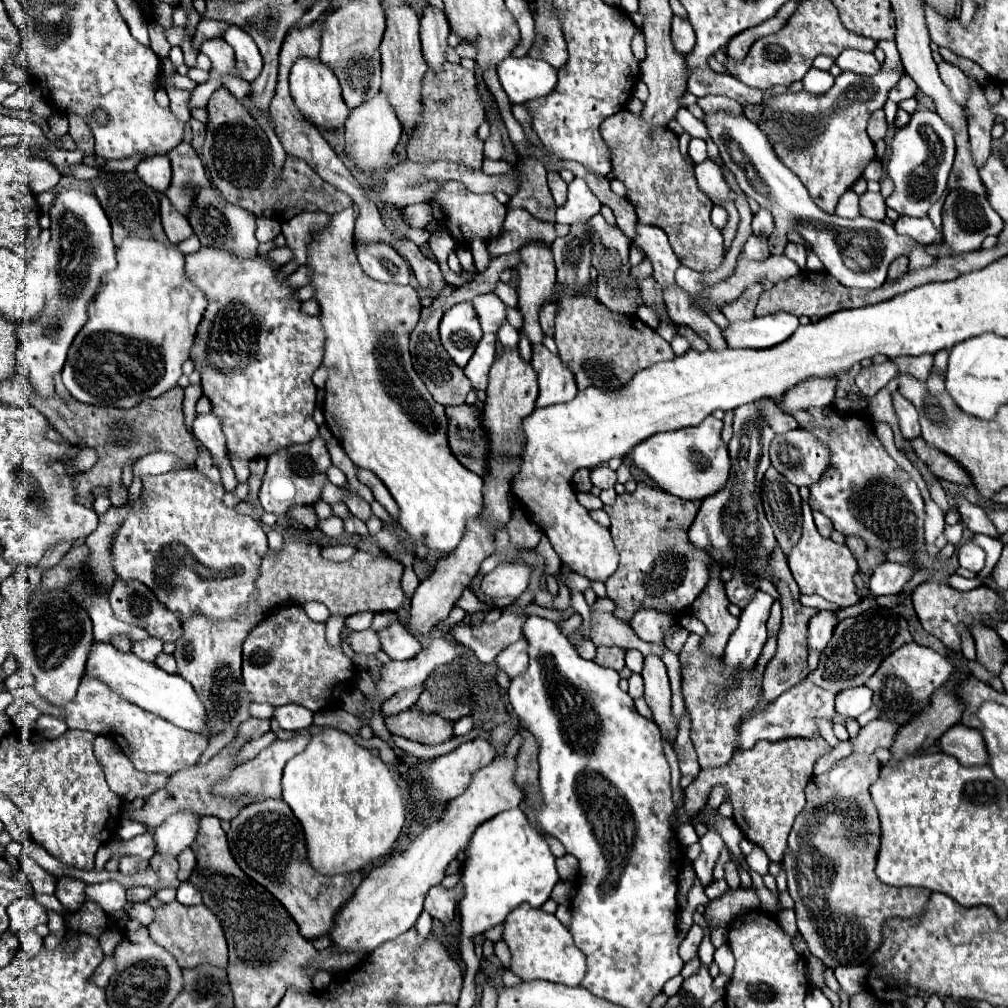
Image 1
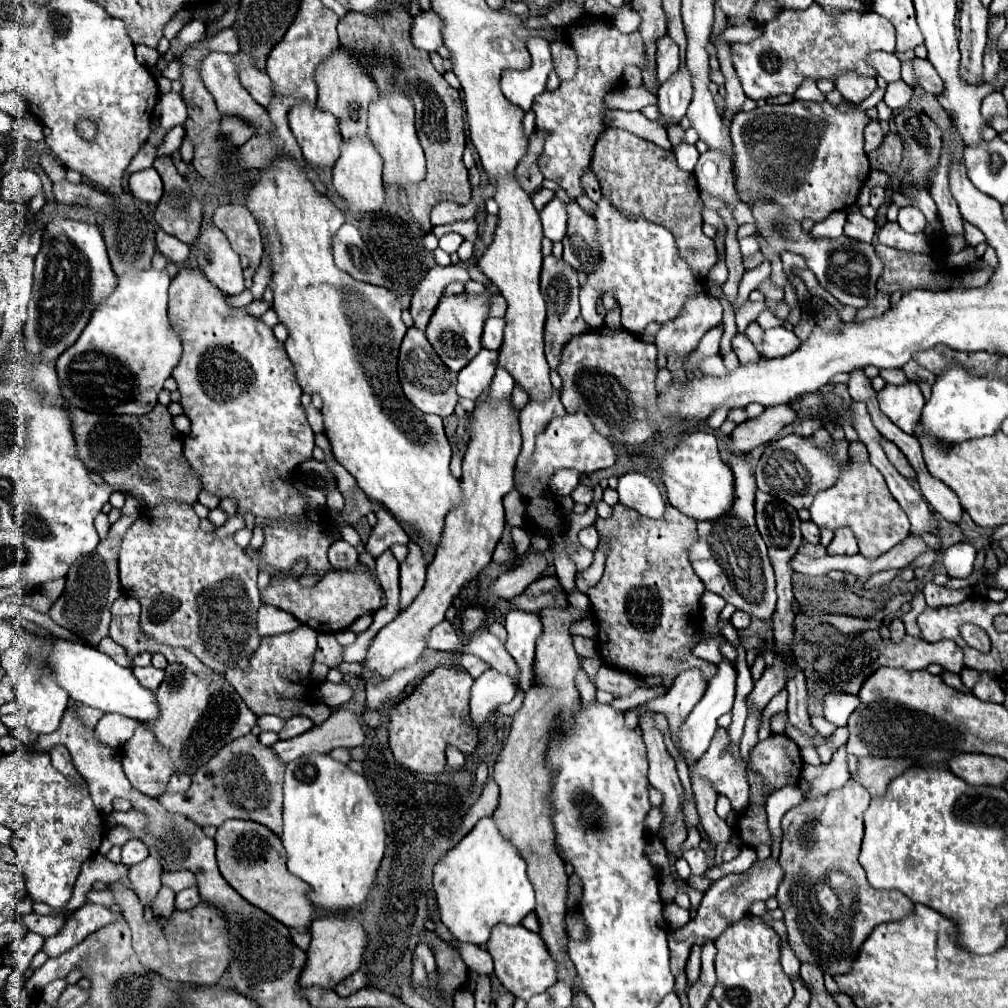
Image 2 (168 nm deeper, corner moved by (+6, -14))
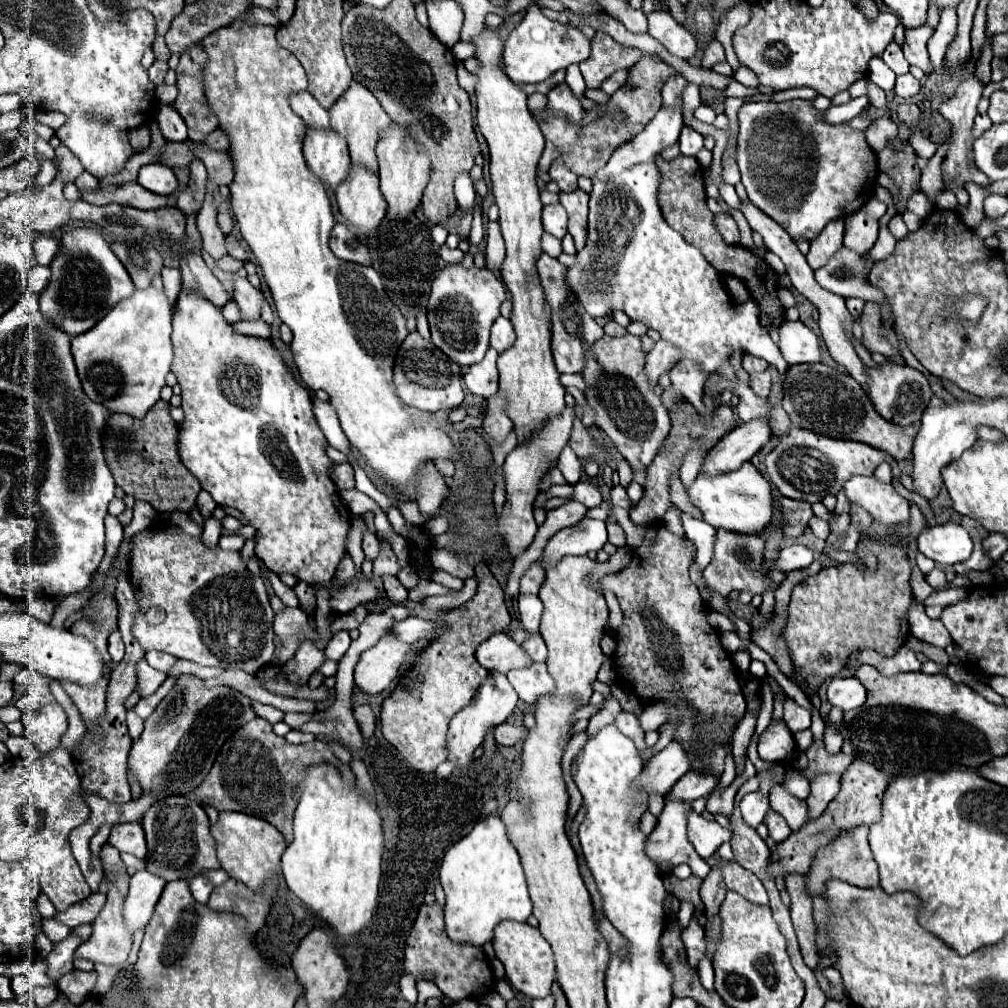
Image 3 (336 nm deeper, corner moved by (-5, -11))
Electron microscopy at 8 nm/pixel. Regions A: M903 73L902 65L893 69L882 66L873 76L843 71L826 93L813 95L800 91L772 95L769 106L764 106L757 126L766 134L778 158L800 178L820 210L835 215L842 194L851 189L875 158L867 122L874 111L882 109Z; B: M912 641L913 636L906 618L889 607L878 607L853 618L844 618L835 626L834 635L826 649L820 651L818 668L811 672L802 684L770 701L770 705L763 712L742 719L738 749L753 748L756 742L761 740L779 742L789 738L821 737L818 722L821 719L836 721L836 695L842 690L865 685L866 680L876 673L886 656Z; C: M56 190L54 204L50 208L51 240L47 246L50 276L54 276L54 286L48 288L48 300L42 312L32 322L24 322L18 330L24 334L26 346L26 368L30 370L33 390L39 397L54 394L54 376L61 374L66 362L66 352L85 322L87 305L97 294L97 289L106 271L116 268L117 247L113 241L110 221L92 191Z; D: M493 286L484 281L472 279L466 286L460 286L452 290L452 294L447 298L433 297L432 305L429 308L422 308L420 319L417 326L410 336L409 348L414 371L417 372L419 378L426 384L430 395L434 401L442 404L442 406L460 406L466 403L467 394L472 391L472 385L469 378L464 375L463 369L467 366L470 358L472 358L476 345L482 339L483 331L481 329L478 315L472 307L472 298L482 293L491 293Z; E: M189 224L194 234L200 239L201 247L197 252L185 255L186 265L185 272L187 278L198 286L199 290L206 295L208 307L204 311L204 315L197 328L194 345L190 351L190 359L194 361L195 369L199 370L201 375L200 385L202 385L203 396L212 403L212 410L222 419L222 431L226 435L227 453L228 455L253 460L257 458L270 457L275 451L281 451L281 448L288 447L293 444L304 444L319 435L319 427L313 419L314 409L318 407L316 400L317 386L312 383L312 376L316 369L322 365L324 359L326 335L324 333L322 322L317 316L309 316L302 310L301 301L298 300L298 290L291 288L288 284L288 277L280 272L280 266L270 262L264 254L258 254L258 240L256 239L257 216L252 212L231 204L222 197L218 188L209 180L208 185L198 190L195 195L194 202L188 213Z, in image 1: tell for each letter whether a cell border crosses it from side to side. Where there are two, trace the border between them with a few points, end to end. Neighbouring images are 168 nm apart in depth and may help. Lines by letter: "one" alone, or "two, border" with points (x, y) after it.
A: one
B: one
C: one
D: two, border (470, 301), (465, 300), (452, 305), (442, 314), (438, 325), (441, 346), (462, 369)
E: two, border (201, 247), (218, 247), (235, 253), (242, 258), (253, 256), (256, 252)

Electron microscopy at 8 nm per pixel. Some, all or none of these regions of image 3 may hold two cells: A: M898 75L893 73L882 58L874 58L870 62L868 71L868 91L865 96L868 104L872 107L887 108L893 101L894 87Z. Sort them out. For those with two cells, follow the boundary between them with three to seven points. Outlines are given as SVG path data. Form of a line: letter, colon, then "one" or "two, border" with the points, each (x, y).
A: two, border (868, 80), (872, 80), (884, 92), (887, 104)

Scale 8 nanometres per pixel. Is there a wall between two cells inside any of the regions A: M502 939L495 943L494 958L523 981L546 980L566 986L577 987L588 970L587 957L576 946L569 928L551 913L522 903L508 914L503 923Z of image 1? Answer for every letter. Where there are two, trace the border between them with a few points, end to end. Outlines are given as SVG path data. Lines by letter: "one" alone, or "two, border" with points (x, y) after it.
A: two, border (501, 940), (510, 952), (509, 968)

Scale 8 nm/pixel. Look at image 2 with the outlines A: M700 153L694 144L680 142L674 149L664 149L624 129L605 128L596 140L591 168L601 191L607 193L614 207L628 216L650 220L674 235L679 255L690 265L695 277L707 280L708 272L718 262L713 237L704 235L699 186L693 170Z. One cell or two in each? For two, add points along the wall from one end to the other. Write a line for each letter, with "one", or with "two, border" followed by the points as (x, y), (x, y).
A: two, border (673, 149), (677, 165), (686, 171), (692, 172)

